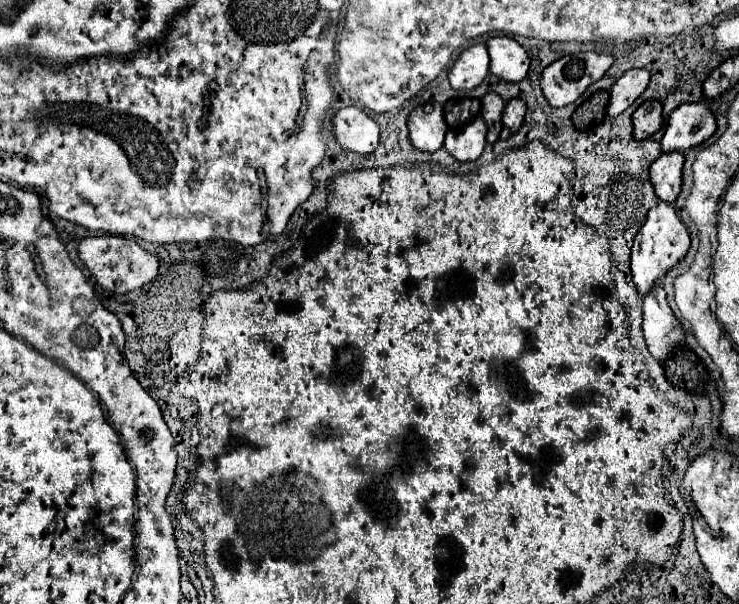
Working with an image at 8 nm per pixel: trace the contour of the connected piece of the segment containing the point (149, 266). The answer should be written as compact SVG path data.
M93 236L93 238L83 238L79 242L79 258L87 266L87 270L95 276L95 280L111 292L125 294L131 292L147 282L151 282L157 276L159 260L145 252L135 240L125 238L125 236Z

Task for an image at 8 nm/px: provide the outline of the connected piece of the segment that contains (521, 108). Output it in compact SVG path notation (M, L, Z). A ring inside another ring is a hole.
M513 98L507 102L505 110L503 110L503 130L501 130L501 138L507 140L509 134L515 134L525 118L525 102L521 98Z

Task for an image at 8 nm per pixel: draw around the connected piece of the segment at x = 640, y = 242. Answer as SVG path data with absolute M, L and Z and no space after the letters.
M659 202L653 210L649 210L647 222L643 224L639 234L635 236L633 250L631 250L631 274L633 274L633 282L635 282L637 292L641 296L647 296L647 292L671 268L675 268L685 258L687 250L689 250L689 232L685 228L685 224L679 220L675 206Z

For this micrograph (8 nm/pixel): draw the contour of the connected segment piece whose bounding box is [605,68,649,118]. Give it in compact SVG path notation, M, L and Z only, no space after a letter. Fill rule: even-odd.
M629 70L625 72L611 88L611 98L607 104L605 114L609 118L619 116L623 110L627 110L647 88L649 84L649 72L647 70Z

